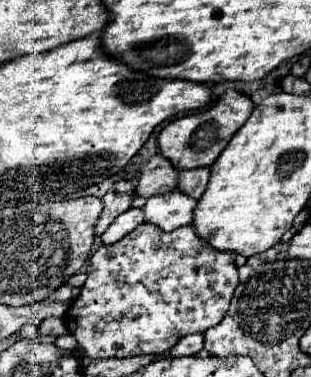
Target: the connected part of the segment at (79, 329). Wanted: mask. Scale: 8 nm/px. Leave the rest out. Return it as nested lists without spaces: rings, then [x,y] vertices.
[[[143,222],[119,242],[101,246],[91,256],[87,270],[89,278],[81,290],[83,294],[79,294],[79,298],[69,306],[63,320],[89,358],[129,358],[169,352],[179,338],[193,332],[205,332],[227,314],[229,302],[239,284],[235,256],[237,254],[215,254],[215,250],[209,250],[191,224],[173,232],[163,232],[157,230],[157,226]]]

